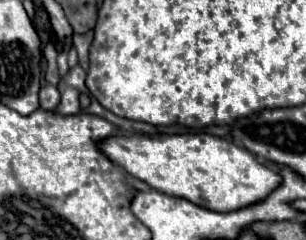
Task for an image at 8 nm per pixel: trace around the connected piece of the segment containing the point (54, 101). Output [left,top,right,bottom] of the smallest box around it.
[39,85,60,111]

